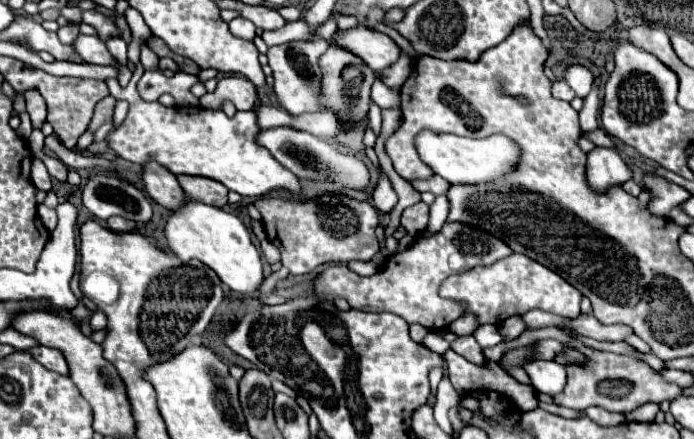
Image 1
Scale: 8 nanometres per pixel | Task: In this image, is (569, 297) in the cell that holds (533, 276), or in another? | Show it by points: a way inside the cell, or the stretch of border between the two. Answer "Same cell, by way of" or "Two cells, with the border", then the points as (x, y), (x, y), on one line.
Same cell, by way of (551, 292)

